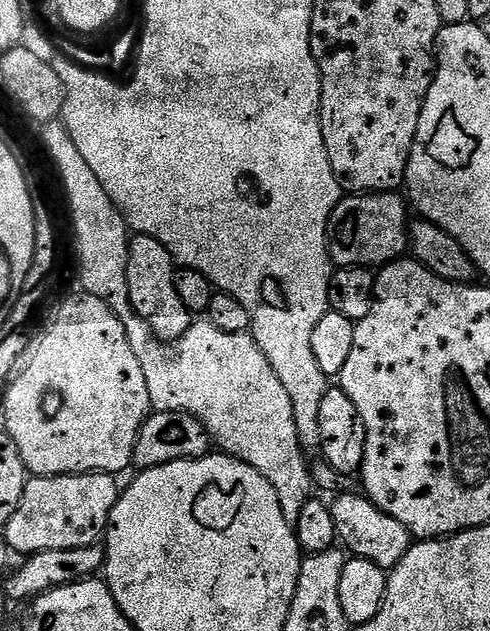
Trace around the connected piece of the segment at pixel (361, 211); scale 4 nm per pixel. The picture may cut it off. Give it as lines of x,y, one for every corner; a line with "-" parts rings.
396,192
342,196
329,220
327,248
334,266
384,267
406,256
411,217
405,214
406,202
397,196

